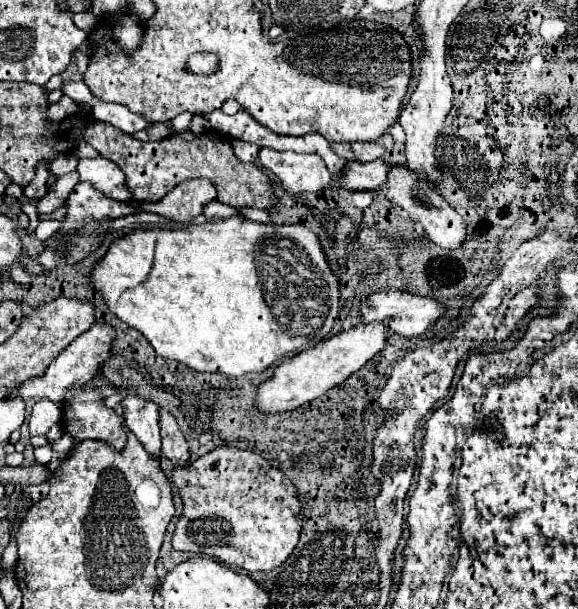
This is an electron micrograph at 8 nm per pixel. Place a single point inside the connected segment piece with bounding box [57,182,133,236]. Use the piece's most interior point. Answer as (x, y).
(85, 203)

